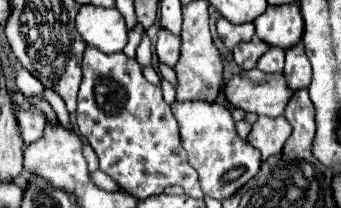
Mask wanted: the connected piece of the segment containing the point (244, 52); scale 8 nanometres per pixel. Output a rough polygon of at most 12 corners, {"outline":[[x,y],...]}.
{"outline":[[257,38],[237,44],[233,58],[241,70],[251,70],[269,50]]}

